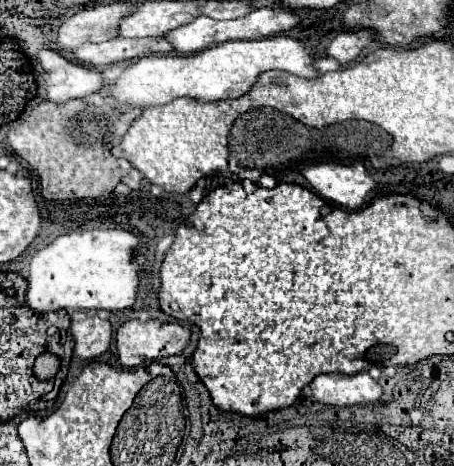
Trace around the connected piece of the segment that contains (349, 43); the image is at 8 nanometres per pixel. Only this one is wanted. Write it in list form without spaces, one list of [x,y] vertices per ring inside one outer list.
[[[358,30],[358,32],[340,32],[330,46],[326,48],[326,54],[334,58],[340,64],[348,64],[358,58],[358,54],[368,46],[372,40],[372,30]]]

